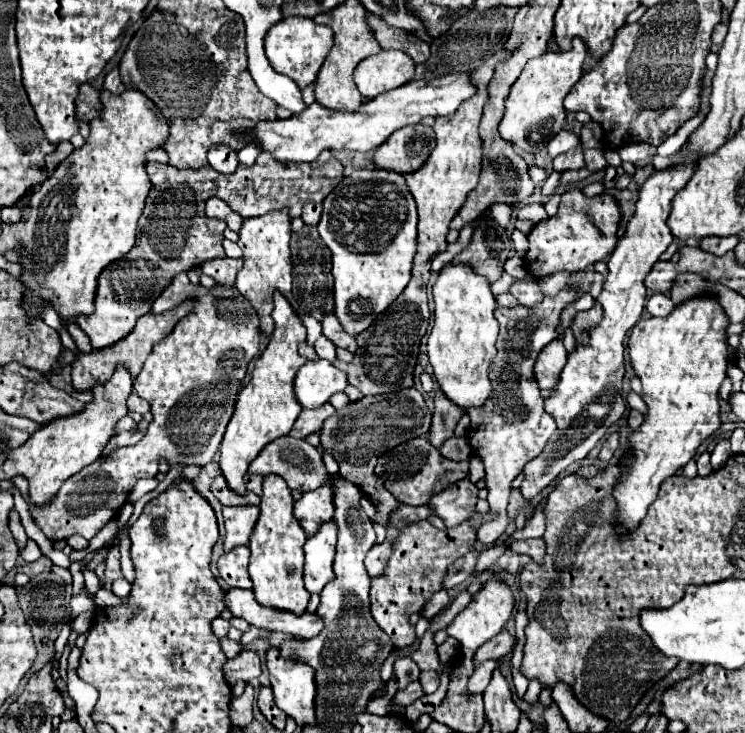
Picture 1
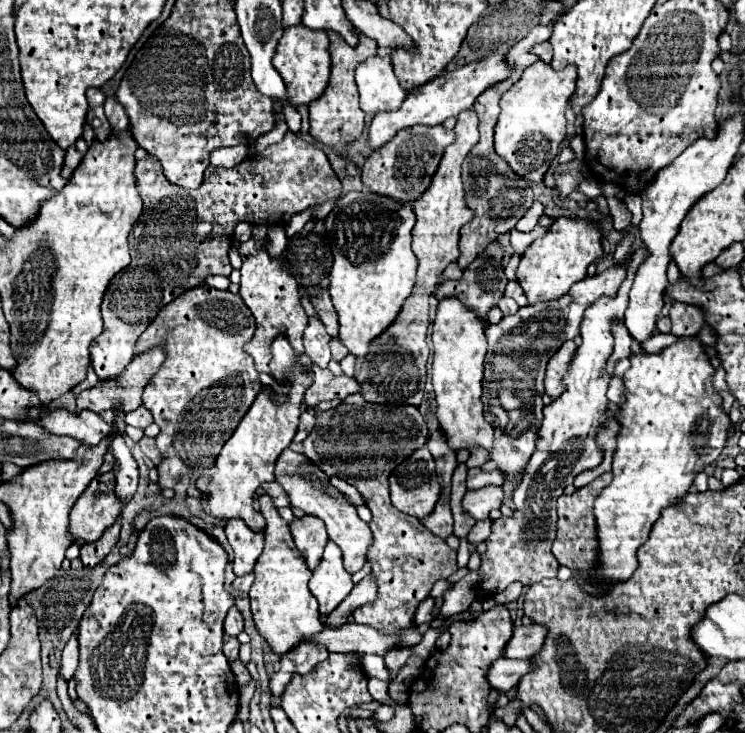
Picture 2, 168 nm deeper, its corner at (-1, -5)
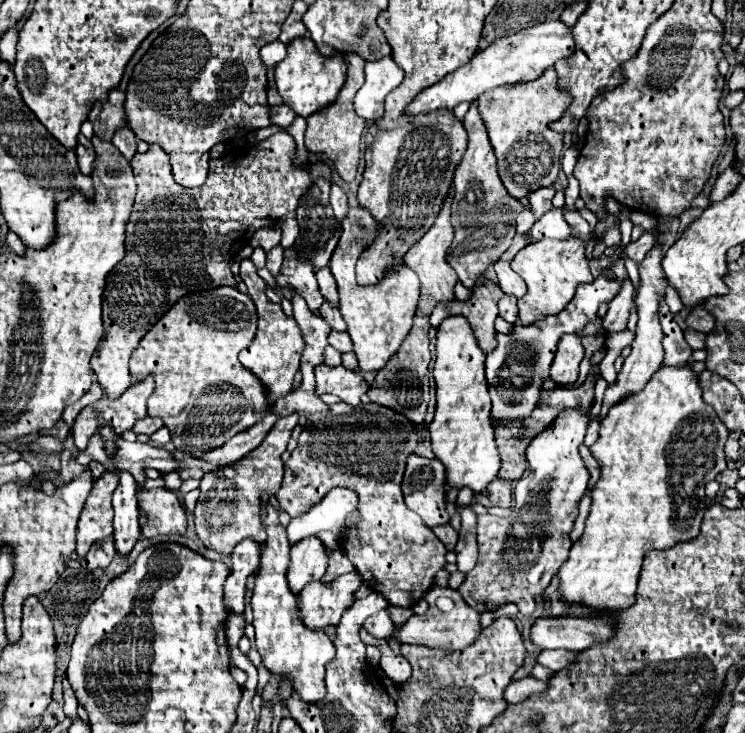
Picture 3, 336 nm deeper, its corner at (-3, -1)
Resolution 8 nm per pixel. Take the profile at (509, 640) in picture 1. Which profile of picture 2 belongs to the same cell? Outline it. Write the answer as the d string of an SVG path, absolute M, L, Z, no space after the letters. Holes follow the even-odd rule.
M530 624L530 626L516 626L514 636L504 648L506 658L532 658L542 650L546 642L546 626Z

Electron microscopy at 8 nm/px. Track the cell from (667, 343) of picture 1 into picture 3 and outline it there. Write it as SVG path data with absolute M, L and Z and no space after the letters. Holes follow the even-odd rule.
M682 364L682 366L660 366L654 376L648 380L648 384L644 386L644 390L626 396L624 400L620 400L618 404L614 404L608 412L608 416L600 422L600 438L598 442L590 448L590 452L594 454L594 458L598 458L602 462L602 474L600 480L596 482L596 486L592 488L592 508L590 508L590 516L586 520L586 530L582 534L582 538L572 546L568 560L564 562L564 566L558 570L560 576L560 586L558 590L552 594L552 612L548 616L566 616L566 606L570 602L580 602L590 606L592 610L620 610L620 608L628 608L634 602L634 594L636 594L636 584L638 584L638 574L640 574L640 566L642 566L642 558L644 552L650 548L668 548L674 546L676 542L684 542L684 540L692 540L696 538L696 532L700 532L700 522L706 510L706 494L704 494L704 486L708 480L714 480L722 470L726 470L726 456L724 456L724 442L728 438L728 428L724 426L724 422L720 422L720 418L716 418L716 412L712 410L712 406L708 406L702 400L702 390L700 390L700 382L698 382L698 374L692 370L690 364Z

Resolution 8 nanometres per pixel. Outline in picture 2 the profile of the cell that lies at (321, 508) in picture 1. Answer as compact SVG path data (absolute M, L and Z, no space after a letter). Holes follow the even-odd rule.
M306 516L302 520L294 520L290 524L290 530L294 536L294 544L296 544L298 552L302 554L308 570L314 572L314 568L322 560L322 550L328 542L324 522L316 516Z

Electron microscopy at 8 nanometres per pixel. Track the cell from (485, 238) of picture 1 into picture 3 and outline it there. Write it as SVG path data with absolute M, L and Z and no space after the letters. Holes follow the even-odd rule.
M482 274L474 288L472 294L466 302L460 300L448 300L448 302L440 302L432 314L430 314L430 324L434 328L438 328L438 324L450 316L450 314L462 314L468 318L478 344L484 352L494 350L494 318L498 316L498 300L504 296L504 292L500 290L500 286L496 282L492 282L486 274Z

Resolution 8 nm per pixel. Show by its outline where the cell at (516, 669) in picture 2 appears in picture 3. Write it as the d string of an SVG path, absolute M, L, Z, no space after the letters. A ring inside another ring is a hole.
M542 650L536 656L536 662L542 664L544 668L550 668L552 672L566 668L574 660L576 660L576 652L572 650Z

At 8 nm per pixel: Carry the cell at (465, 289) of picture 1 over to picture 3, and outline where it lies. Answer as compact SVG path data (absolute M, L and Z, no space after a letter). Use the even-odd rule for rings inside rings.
M448 316L436 332L436 414L430 422L430 440L436 458L446 468L450 486L468 486L472 492L484 492L500 470L500 456L490 422L490 396L484 376L484 352L476 342L474 330L464 316Z

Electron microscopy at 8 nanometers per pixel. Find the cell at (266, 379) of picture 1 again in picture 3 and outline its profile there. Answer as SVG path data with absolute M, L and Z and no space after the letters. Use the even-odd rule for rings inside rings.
M288 414L284 418L278 418L258 448L248 452L242 460L224 466L222 470L216 470L216 474L210 474L214 476L214 480L212 478L208 480L208 472L202 476L200 498L194 508L194 522L200 540L208 548L214 548L222 554L230 554L232 548L246 536L260 544L266 542L266 530L258 514L262 492L266 494L278 492L284 476L284 462L280 456L286 450L286 444L296 424L298 424L298 414Z

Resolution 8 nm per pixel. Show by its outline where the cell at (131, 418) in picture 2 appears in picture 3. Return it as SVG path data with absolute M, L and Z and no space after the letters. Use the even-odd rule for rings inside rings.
M146 416L144 420L138 420L136 424L134 424L134 432L136 434L152 434L152 432L156 432L158 428L162 428L162 420L160 418L152 418L152 416Z

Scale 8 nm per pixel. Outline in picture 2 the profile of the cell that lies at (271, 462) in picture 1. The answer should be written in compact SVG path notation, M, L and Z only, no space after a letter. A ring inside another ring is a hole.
M286 448L276 462L276 482L280 482L282 488L288 492L290 504L294 508L300 508L310 516L318 516L326 524L330 540L334 540L338 544L338 548L342 550L344 570L350 574L358 572L366 562L366 552L370 548L372 532L370 532L368 524L358 518L356 508L344 498L344 494L340 494L330 484L330 478L326 474L322 474L322 470L318 466L314 466L312 462L308 462L302 454L296 454L290 448Z

